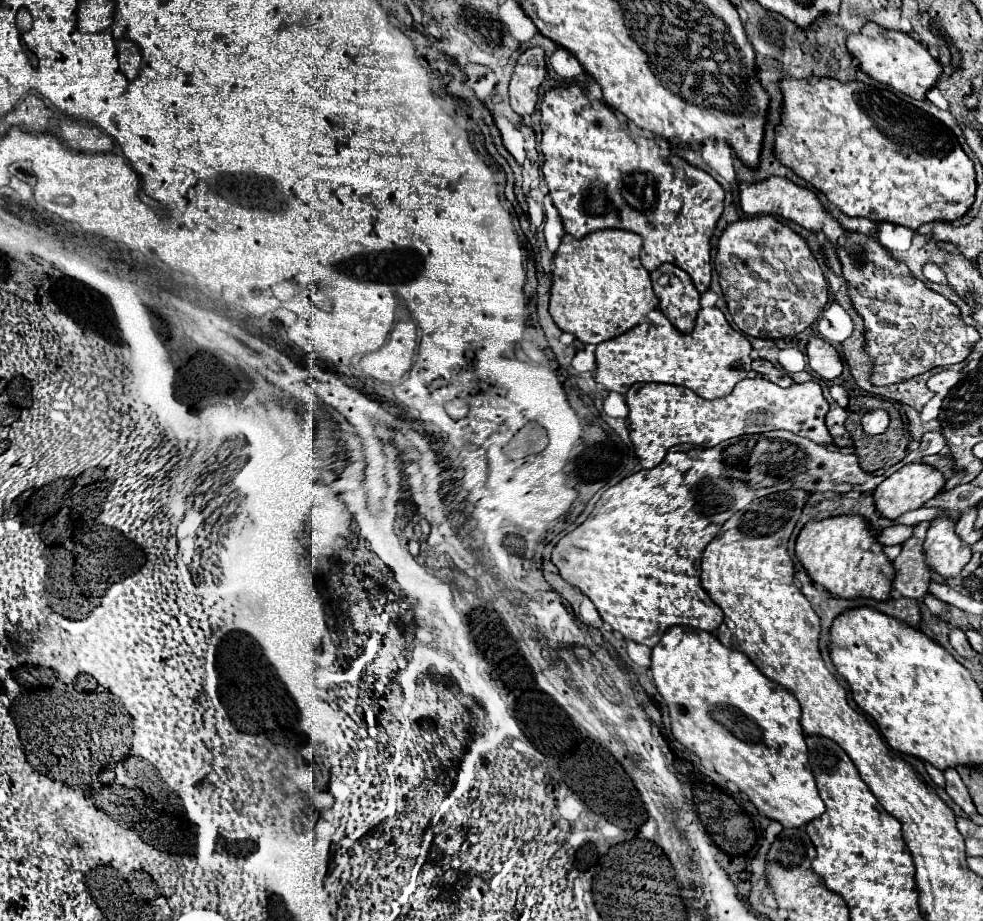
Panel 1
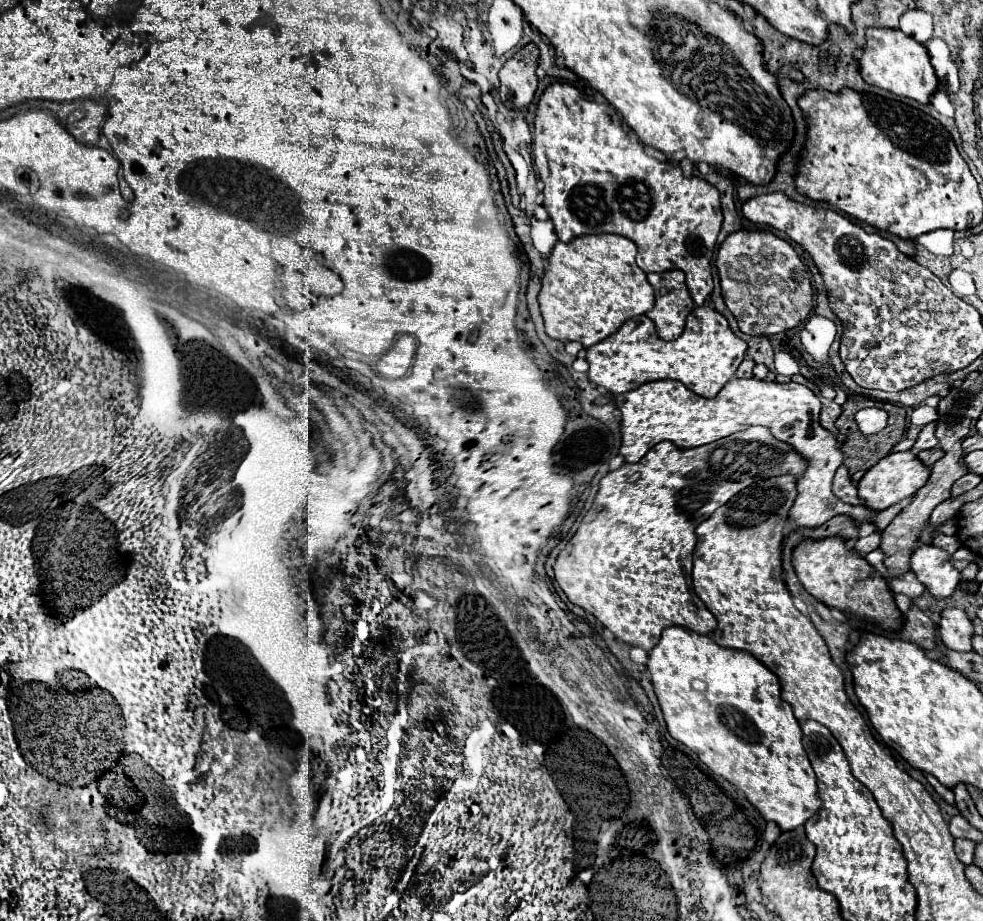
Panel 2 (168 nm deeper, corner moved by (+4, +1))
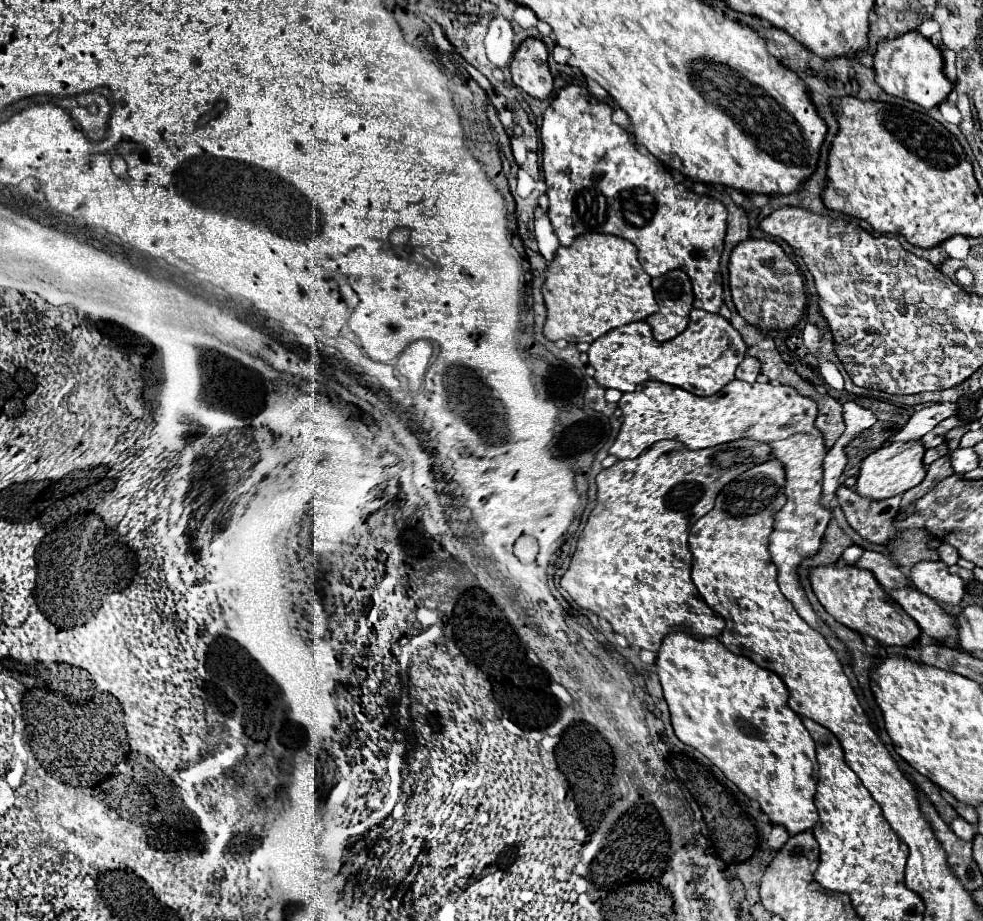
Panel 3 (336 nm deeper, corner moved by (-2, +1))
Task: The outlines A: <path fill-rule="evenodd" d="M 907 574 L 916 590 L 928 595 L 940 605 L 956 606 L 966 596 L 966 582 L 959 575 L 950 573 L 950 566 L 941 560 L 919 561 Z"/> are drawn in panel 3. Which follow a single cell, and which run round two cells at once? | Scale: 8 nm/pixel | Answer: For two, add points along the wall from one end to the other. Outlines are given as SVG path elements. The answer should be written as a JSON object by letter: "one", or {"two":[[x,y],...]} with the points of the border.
{"A":"one"}

